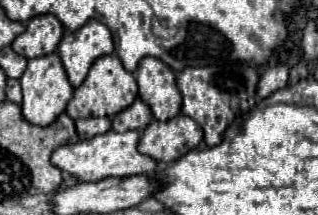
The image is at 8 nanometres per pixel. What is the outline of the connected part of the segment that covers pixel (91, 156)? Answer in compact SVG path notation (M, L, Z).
M108 131L86 141L78 141L74 145L58 147L52 153L52 163L62 171L74 175L76 179L90 179L90 181L106 177L130 177L156 171L156 161L138 151L138 139L140 139L138 131L126 131L126 133Z

